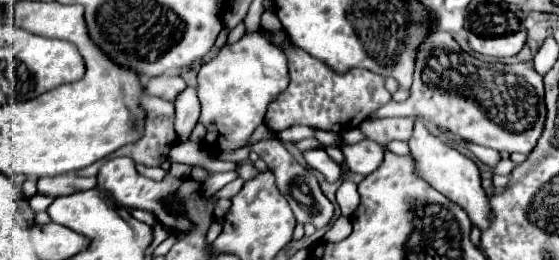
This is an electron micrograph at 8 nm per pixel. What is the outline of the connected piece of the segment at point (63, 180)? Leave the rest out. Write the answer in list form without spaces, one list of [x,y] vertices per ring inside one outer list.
[[[74,174],[38,180],[38,192],[54,196],[54,198],[66,196],[66,194],[76,194],[82,190],[90,190],[94,186],[96,186],[96,178],[82,178],[82,176],[74,176]]]

